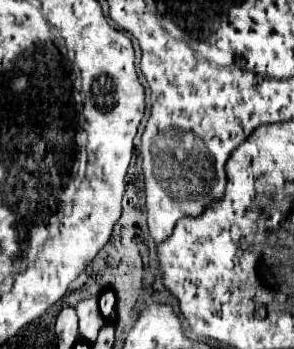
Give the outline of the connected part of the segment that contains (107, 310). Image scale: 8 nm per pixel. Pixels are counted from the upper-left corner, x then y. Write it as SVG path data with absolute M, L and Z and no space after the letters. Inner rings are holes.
M107 289L107 291L103 291L99 295L99 311L101 311L103 319L109 321L109 323L113 323L117 319L117 313L115 313L115 295L113 295L111 289Z

